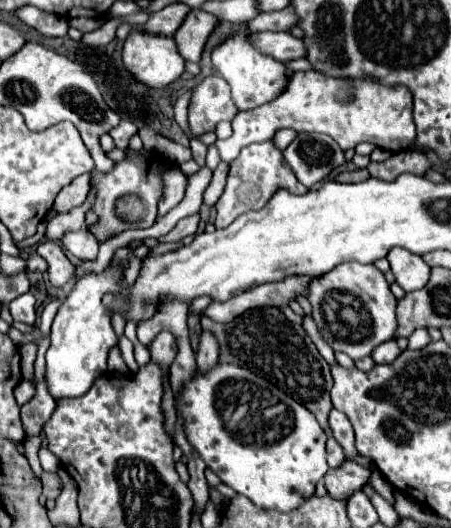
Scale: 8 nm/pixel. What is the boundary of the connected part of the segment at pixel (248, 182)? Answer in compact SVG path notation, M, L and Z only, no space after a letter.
M270 140L242 148L240 156L230 164L226 188L216 202L216 228L226 228L236 216L240 216L248 210L260 210L278 188L286 188L292 194L306 194L308 192L296 180L294 172L290 172L290 166L286 164L282 152L278 148L274 148L274 144Z

